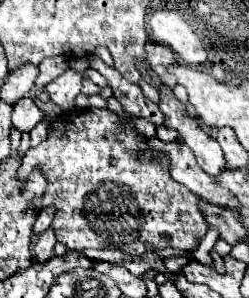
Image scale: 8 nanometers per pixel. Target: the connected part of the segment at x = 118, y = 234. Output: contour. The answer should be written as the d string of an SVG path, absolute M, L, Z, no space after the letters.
M75 108L63 112L49 122L49 136L35 148L29 148L17 170L17 180L25 180L25 172L39 168L47 180L45 194L31 202L33 212L41 212L53 206L53 224L57 242L69 250L83 248L113 248L131 256L143 256L157 248L173 246L183 252L195 252L201 238L209 230L205 212L199 206L199 198L191 194L183 184L175 182L169 173L165 157L160 162L139 162L139 154L147 149L146 137L135 130L135 126L123 124L121 118L111 110L99 108Z

